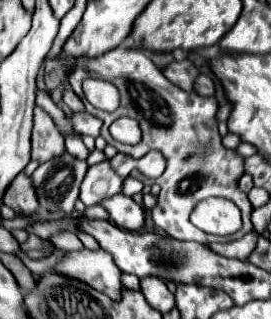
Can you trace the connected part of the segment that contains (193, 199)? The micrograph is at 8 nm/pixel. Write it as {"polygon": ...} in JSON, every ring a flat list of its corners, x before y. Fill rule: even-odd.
{"polygon":[[117,46,117,48,105,52,97,58,79,56,79,58,71,58,71,62,73,62,73,68,69,70,69,84,81,100,83,100,81,82,85,78,109,80,121,92,121,106,113,114,103,112,103,110,95,110,87,100,83,102,85,110,89,114,103,120,101,136,107,140,107,144,115,146,119,152,129,154,133,158,143,158,149,150,159,150,165,156,167,168,163,172,163,176,159,176,157,180,145,178,139,170,131,172,131,178,137,178,143,184,159,184,161,186,159,202,151,210,151,218,161,230,165,230,171,238,193,240,199,244,233,242,233,240,239,240,251,232,253,206,251,206,249,198,237,186,239,178,243,176,243,158,237,156,235,150,225,150,221,144,221,136,217,132,217,120,215,120,217,102,213,96,205,98,205,96,199,96,195,92,177,90,177,86,169,84,169,80,163,78,159,68,139,48],[121,116,129,116,129,118,135,118,139,122,141,132,143,132,143,140,139,144,127,146,127,144,119,144,117,140,111,138,109,126,115,118,121,118],[181,186,189,186,189,190,181,190],[211,196,227,198,239,206,239,210,243,214,243,230,239,230,231,238,223,238,223,236,211,236,189,222,189,216,191,216,193,208,197,206,197,202,211,198]]}

